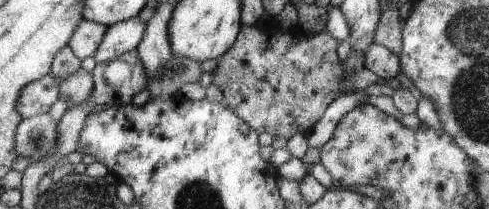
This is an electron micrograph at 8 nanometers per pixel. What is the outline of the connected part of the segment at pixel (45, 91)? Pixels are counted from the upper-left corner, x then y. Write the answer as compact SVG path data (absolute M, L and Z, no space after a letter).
M51 73L26 85L20 93L16 105L23 119L47 114L51 105L60 97L59 81Z

